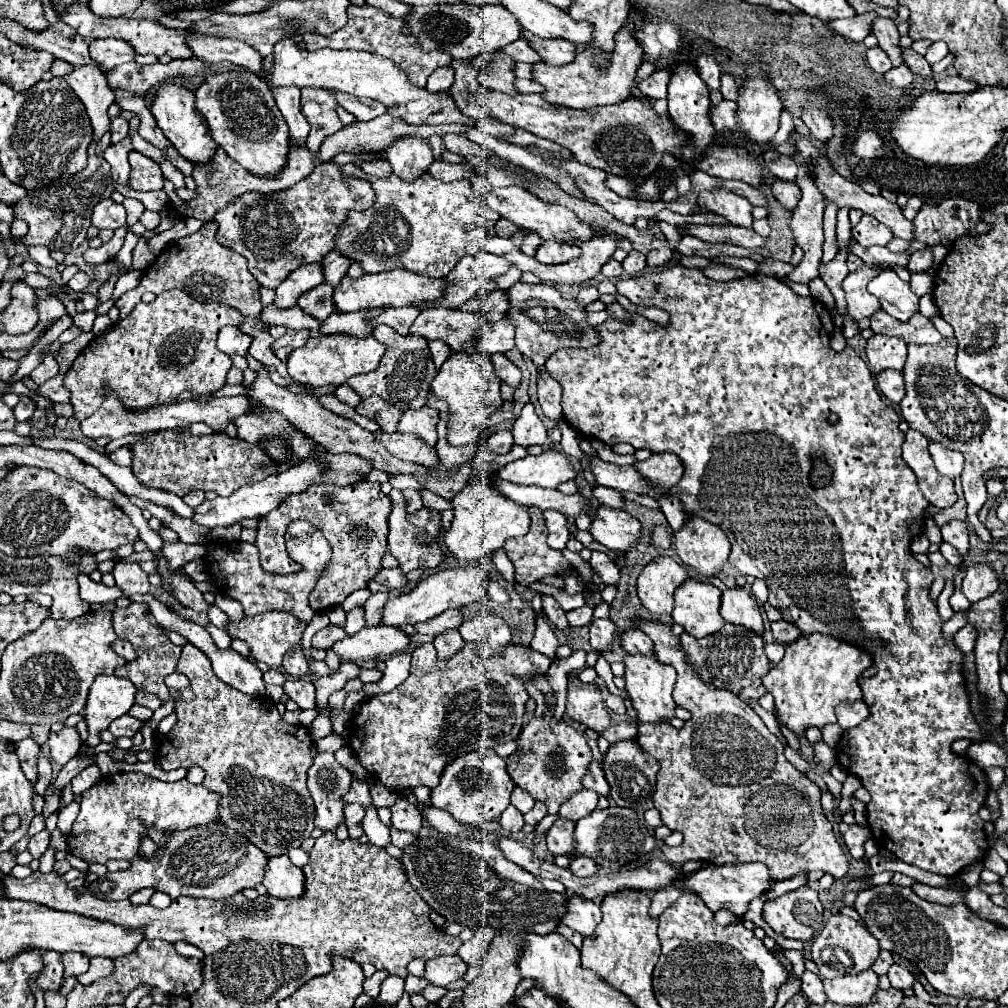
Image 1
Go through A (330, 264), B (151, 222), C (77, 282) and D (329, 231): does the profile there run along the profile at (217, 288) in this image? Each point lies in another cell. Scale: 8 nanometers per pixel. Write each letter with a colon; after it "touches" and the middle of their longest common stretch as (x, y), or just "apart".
A: apart
B: apart
C: apart
D: touches (236, 252)

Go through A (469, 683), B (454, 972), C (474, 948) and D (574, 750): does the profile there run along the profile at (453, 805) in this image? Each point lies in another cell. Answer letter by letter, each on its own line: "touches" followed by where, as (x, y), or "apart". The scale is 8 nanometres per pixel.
A: touches (455, 758)
B: apart
C: apart
D: touches (508, 774)

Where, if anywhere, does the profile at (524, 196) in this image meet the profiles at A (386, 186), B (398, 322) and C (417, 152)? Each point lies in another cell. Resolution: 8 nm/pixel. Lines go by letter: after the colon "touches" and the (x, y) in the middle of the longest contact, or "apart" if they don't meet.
A: touches (491, 208)
B: apart
C: apart

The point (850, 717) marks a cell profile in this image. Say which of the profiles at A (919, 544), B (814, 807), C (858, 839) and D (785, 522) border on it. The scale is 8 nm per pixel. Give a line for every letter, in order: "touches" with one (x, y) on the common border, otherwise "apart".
A: apart
B: apart
C: apart
D: touches (865, 719)

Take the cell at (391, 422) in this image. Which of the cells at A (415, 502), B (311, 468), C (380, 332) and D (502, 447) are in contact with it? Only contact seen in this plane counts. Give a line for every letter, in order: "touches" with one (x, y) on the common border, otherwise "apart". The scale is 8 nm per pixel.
A: apart
B: apart
C: touches (385, 400)
D: apart

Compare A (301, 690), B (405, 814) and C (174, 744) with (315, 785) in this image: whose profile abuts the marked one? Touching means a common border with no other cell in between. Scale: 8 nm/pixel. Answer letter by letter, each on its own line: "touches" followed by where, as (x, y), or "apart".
A: apart
B: apart
C: touches (309, 792)

